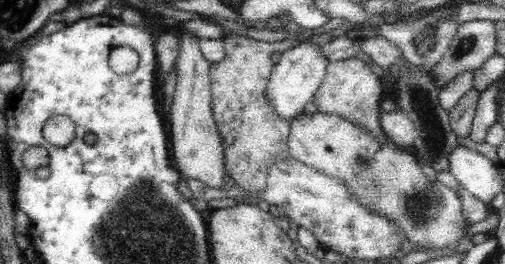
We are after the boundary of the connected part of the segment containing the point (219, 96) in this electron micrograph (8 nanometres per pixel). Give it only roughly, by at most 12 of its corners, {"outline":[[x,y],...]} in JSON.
{"outline":[[237,34],[209,68],[226,180],[253,201],[289,155],[266,99],[270,56],[302,44]]}

